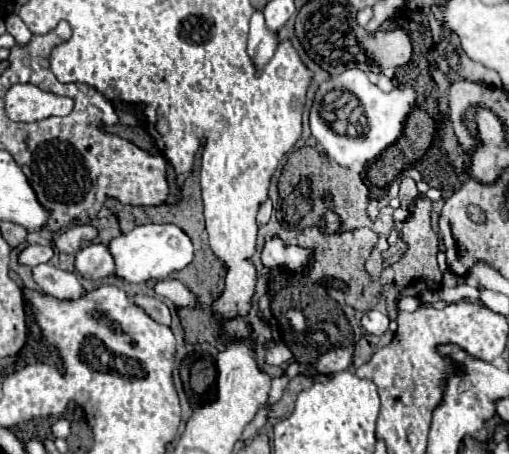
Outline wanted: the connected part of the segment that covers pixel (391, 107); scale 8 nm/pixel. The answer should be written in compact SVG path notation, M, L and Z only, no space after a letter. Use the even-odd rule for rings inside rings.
M350 68L344 74L334 76L332 80L324 82L320 86L320 90L316 92L314 108L310 112L310 130L312 130L314 138L324 146L330 160L334 160L340 166L350 168L350 170L364 170L368 166L368 162L374 162L388 146L392 146L400 138L404 122L406 122L410 110L414 110L414 106L416 106L416 94L410 86L396 86L390 94L384 94L378 86L374 86L368 80L368 72L362 72L358 68ZM330 90L348 90L350 94L354 94L360 100L360 106L364 108L364 114L368 118L368 136L360 136L360 138L340 136L328 128L328 124L320 118L320 110L322 110L322 98Z

